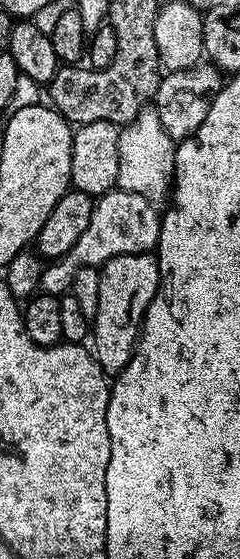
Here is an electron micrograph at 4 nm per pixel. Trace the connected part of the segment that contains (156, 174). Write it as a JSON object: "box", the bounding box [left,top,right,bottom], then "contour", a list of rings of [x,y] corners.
{"box":[116,107,176,206],"contour":[[[155,107],[144,108],[130,124],[120,128],[118,138],[118,178],[116,188],[130,194],[142,194],[146,202],[157,206],[169,199],[176,174],[176,145],[162,130],[162,118]]]}

